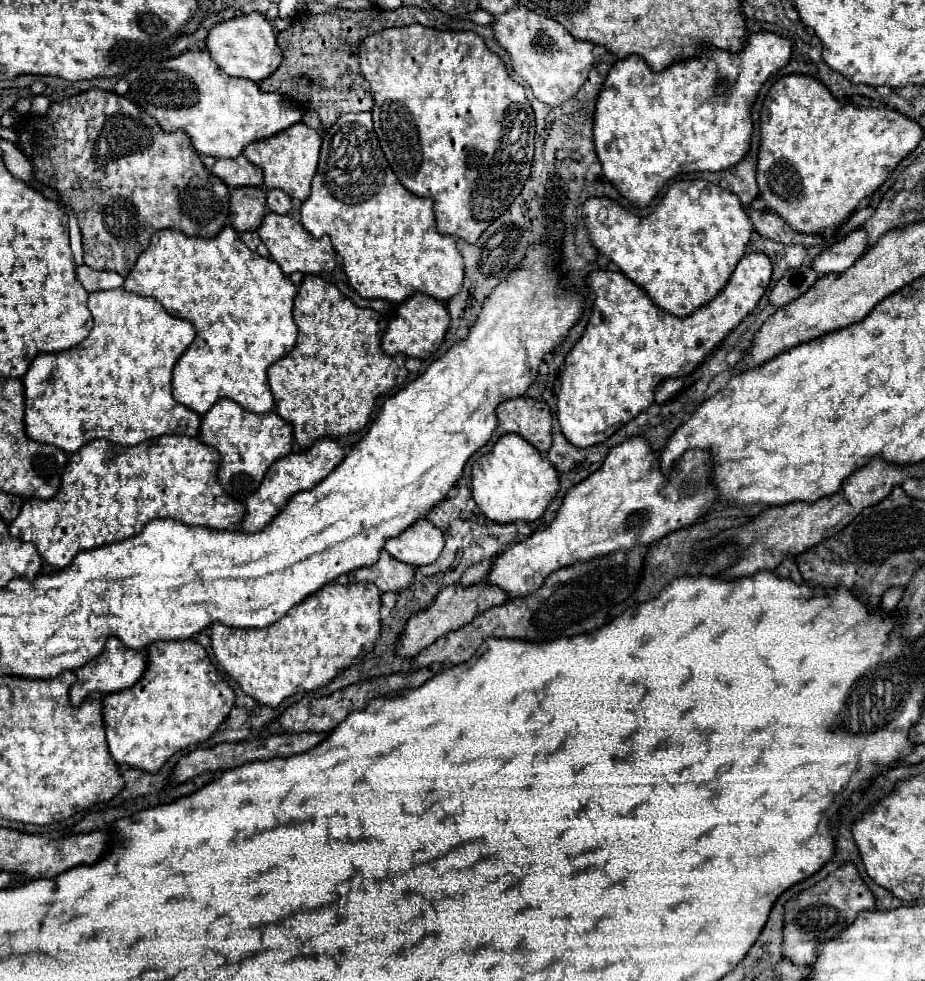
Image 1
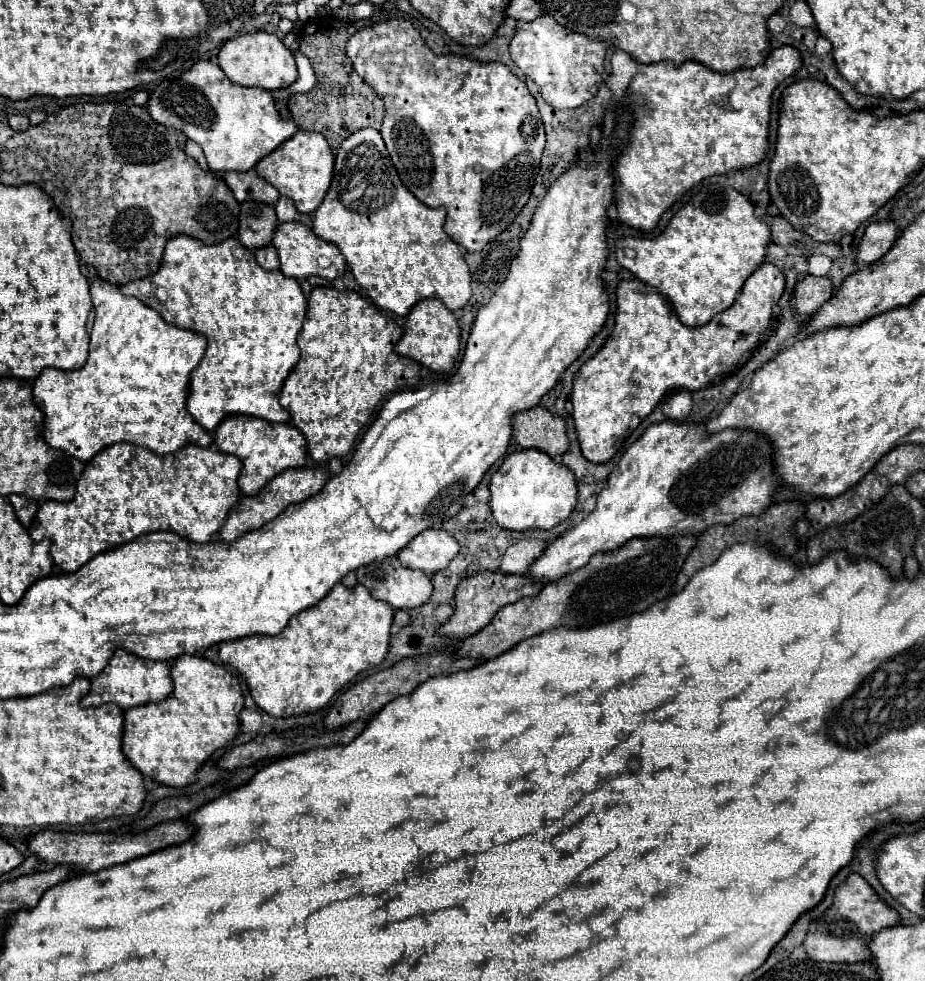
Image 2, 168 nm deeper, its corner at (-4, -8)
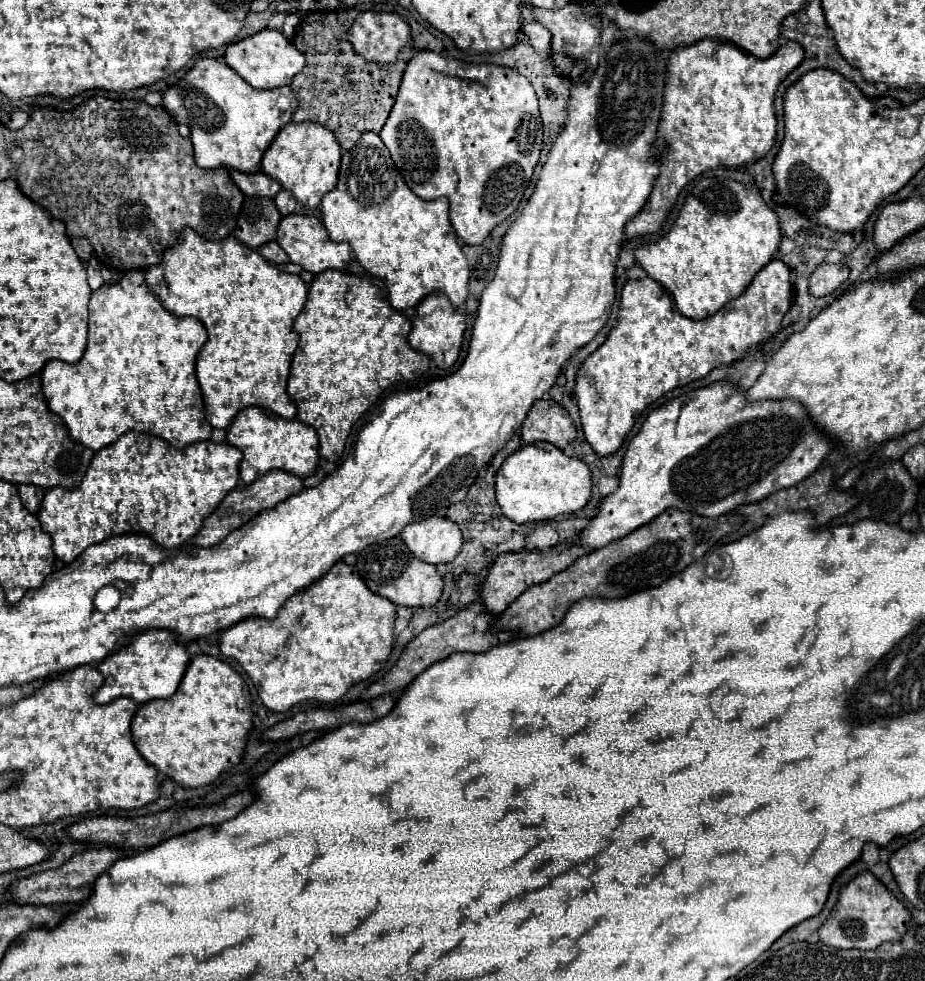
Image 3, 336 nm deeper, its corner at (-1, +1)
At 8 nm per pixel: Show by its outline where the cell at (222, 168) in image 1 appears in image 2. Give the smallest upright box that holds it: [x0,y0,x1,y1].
[223,169,281,205]

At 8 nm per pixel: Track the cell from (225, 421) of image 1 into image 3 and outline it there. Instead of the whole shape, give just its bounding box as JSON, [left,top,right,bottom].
[226,408,318,484]

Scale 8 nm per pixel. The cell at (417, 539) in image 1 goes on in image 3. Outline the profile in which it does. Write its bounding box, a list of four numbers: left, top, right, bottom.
[402,516,462,564]

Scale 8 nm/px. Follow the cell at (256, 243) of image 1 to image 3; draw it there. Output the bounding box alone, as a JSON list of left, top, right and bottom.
[258,242,288,264]

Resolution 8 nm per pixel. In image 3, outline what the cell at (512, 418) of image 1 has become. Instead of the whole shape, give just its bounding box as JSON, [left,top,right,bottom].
[522,400,576,450]

